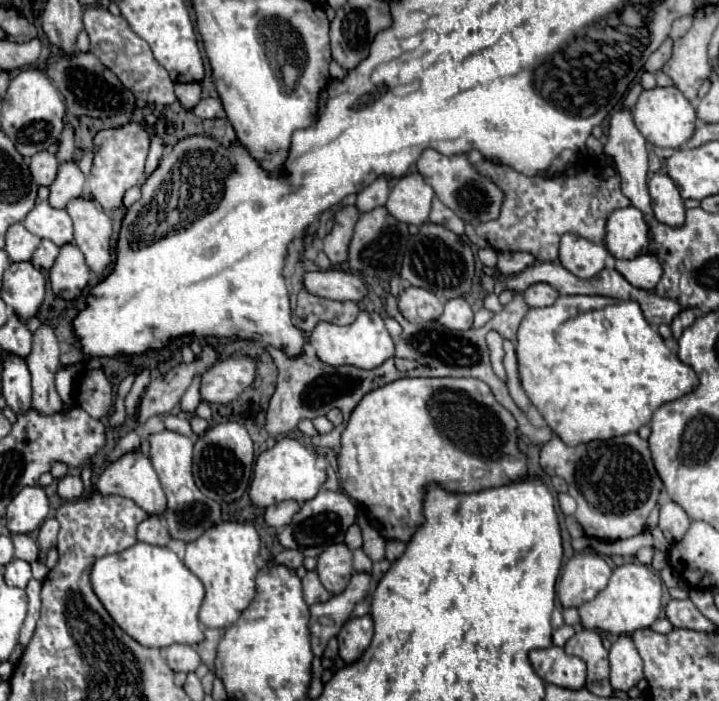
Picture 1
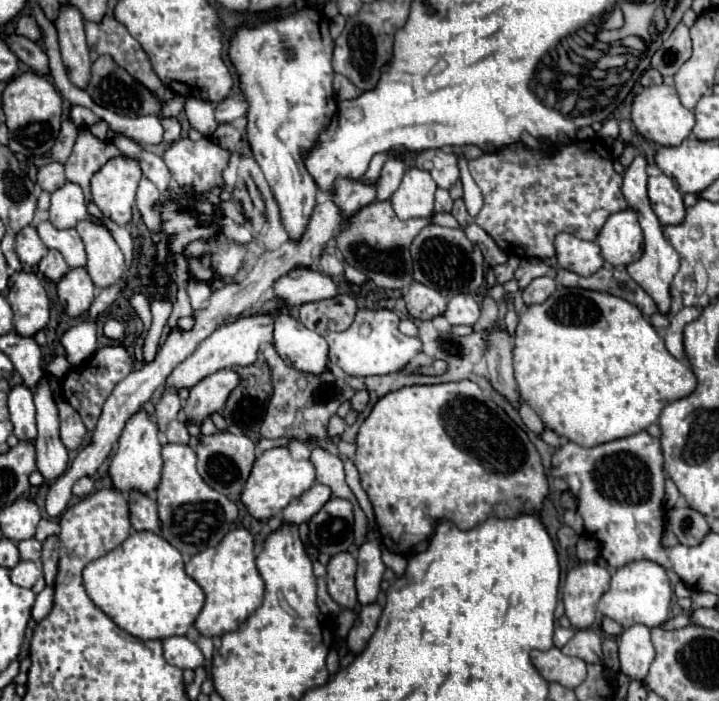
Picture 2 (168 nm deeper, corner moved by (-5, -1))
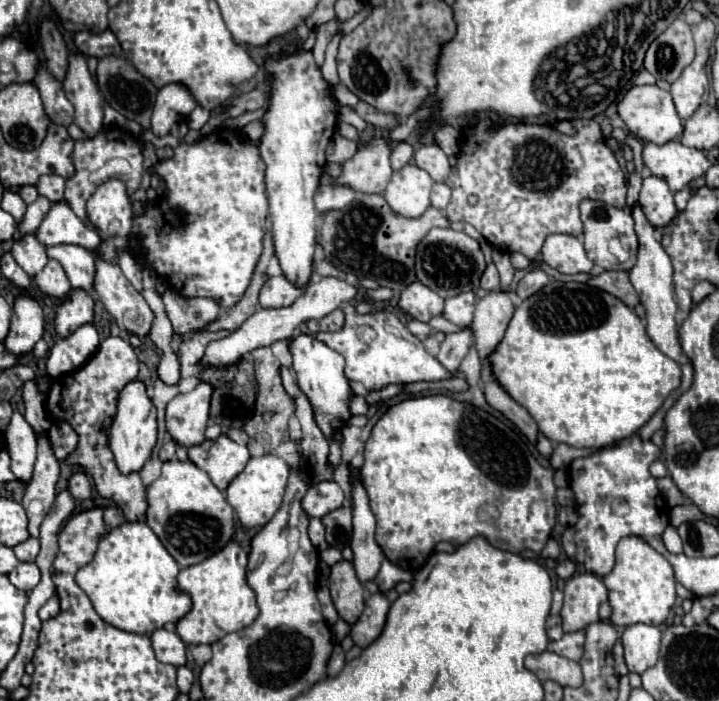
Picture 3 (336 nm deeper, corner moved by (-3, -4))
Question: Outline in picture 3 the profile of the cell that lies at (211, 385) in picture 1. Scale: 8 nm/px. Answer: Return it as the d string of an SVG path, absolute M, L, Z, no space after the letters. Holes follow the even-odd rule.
M200 382L192 392L178 394L170 400L166 408L166 428L178 444L190 446L204 440L212 390L208 382Z

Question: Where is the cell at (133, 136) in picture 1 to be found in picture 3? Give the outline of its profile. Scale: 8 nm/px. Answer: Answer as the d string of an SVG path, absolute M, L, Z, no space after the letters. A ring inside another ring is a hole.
M120 178L102 182L86 204L90 222L106 238L124 238L132 232L134 214L126 194L126 184Z

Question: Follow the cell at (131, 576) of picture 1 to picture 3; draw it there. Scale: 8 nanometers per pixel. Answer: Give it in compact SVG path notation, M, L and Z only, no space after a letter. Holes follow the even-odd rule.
M124 522L100 540L94 560L76 572L76 584L92 600L96 614L114 628L134 634L152 634L154 630L160 630L164 626L174 626L192 608L192 598L186 592L178 590L178 572L178 562L168 554L164 544L144 522Z

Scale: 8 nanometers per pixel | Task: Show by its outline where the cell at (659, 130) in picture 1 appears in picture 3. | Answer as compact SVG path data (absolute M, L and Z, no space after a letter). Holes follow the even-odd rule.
M632 86L628 90L628 94L622 98L622 102L618 104L618 114L624 120L624 124L628 126L628 130L644 142L666 144L672 140L680 140L682 132L684 132L682 118L678 116L678 112L674 108L670 92L666 92L658 86Z

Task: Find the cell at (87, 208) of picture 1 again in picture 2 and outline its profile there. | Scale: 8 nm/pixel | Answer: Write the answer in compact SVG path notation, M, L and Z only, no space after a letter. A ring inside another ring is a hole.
M84 219L76 225L76 231L80 233L88 263L86 271L96 287L110 287L114 285L122 273L124 273L124 255L120 247L116 245L114 237L106 227L94 225L90 219Z

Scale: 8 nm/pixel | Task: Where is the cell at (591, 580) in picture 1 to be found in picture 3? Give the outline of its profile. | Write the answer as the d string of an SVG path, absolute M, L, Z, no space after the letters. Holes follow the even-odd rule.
M584 572L566 580L564 606L562 606L562 628L564 632L578 632L598 622L598 608L606 602L608 592L598 574Z

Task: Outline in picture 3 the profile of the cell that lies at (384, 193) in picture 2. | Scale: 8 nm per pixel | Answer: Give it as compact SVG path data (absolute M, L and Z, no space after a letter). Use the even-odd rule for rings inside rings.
M398 142L398 144L394 144L394 148L392 148L392 156L390 156L392 170L400 170L400 168L404 168L404 166L412 160L412 154L414 154L414 150L412 150L410 144L406 144L406 142Z

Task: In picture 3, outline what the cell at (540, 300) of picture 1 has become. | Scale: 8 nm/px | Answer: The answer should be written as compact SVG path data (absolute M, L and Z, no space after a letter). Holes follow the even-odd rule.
M530 270L530 272L526 272L526 276L520 280L516 294L518 294L522 300L526 300L526 298L530 298L532 294L536 294L538 290L542 290L542 288L548 284L548 280L550 280L550 278L546 276L546 272L542 272L542 270Z

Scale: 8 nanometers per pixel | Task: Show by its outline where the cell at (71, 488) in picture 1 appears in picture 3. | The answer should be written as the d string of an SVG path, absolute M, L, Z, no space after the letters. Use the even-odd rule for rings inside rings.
M78 472L78 474L74 474L74 476L68 480L68 490L70 490L72 498L76 498L76 500L86 500L86 498L90 498L92 486L90 486L86 474Z

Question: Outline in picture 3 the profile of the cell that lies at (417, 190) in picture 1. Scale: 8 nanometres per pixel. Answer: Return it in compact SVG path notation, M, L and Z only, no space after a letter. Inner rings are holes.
M406 164L406 168L394 172L384 190L384 198L396 214L404 218L418 218L430 206L432 186L434 182L426 170Z

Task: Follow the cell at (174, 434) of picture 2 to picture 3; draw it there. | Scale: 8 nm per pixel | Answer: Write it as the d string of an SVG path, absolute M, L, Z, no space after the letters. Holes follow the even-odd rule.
M168 438L166 442L164 442L164 446L160 448L160 460L162 462L166 462L166 460L174 460L176 458L176 442L172 440L172 438Z

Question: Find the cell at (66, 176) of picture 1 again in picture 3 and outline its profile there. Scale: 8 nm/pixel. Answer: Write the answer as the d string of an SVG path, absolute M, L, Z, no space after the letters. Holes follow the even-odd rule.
M56 202L48 210L44 222L40 224L36 232L38 240L44 246L56 246L56 244L78 244L88 250L96 248L100 244L100 236L86 228L82 220L72 212L68 202Z

